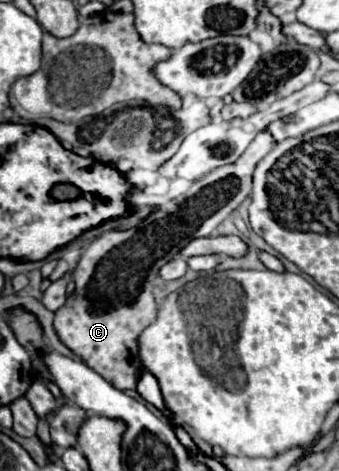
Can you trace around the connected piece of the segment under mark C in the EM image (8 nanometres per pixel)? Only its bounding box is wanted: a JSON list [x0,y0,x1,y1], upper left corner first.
[53,130,273,390]

